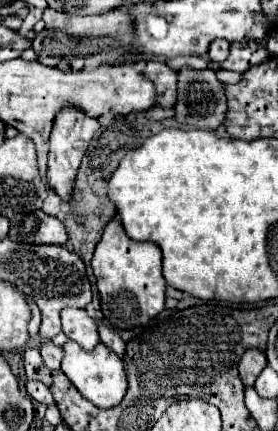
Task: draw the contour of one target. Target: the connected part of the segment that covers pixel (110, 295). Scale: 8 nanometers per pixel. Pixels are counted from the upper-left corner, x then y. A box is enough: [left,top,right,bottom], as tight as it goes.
[92,219,166,329]

